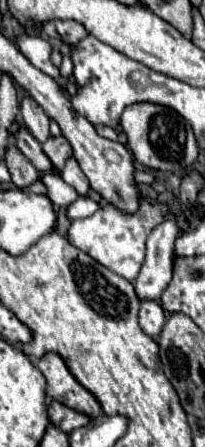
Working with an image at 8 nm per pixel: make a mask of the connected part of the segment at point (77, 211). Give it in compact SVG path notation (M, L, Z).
M78 198L76 202L72 202L72 204L68 206L66 216L68 216L70 220L74 220L74 218L86 218L86 216L90 216L92 212L96 212L98 208L100 208L98 202L88 200L88 198Z

